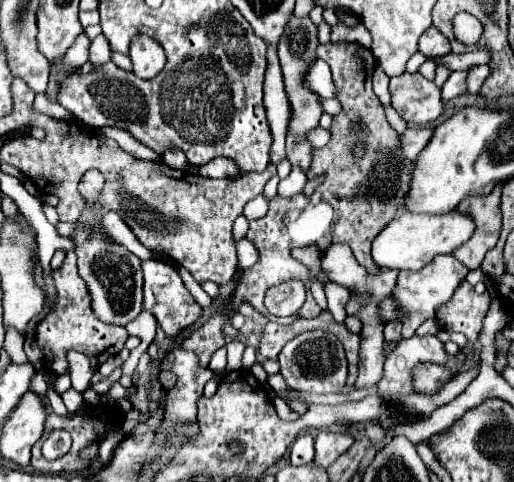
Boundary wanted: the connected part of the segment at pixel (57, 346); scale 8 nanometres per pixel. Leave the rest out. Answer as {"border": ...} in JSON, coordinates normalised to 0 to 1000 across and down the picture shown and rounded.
{"border":[[[130,523],[123,552],[115,560],[103,560],[103,581],[107,581],[107,598],[111,598],[111,643],[72,676],[72,705],[88,730],[91,759],[107,776],[134,772],[126,734],[130,734],[130,726],[150,726],[150,730],[169,734],[177,747],[177,759],[189,768],[208,743],[228,739],[235,730],[251,693],[239,676],[216,676],[208,668],[196,668],[181,651],[177,610],[169,610],[169,593],[161,593],[161,577],[154,577],[150,535],[142,523]]]}

